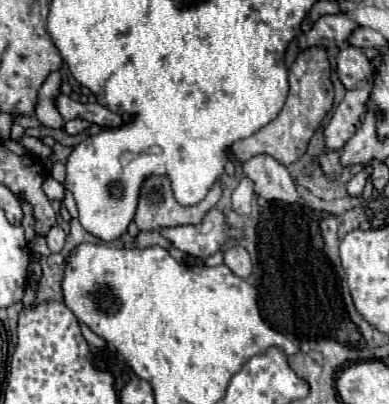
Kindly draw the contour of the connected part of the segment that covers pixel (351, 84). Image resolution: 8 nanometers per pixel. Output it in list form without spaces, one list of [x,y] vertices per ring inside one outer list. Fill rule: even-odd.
[[[345,47],[337,57],[337,73],[345,89],[355,89],[363,79],[373,73],[373,65],[367,55],[357,47]]]

